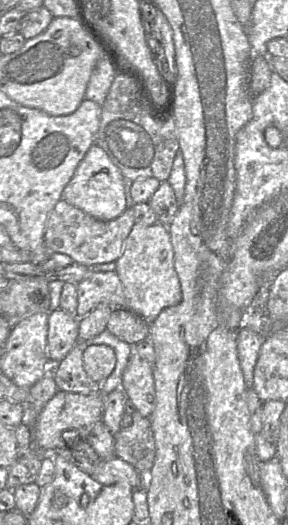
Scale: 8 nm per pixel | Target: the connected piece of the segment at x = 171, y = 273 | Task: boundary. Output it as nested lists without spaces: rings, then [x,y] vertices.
[[[158,222],[152,225],[133,225],[116,261],[116,272],[123,285],[126,308],[148,323],[154,321],[163,309],[179,304],[182,299],[169,230]]]

